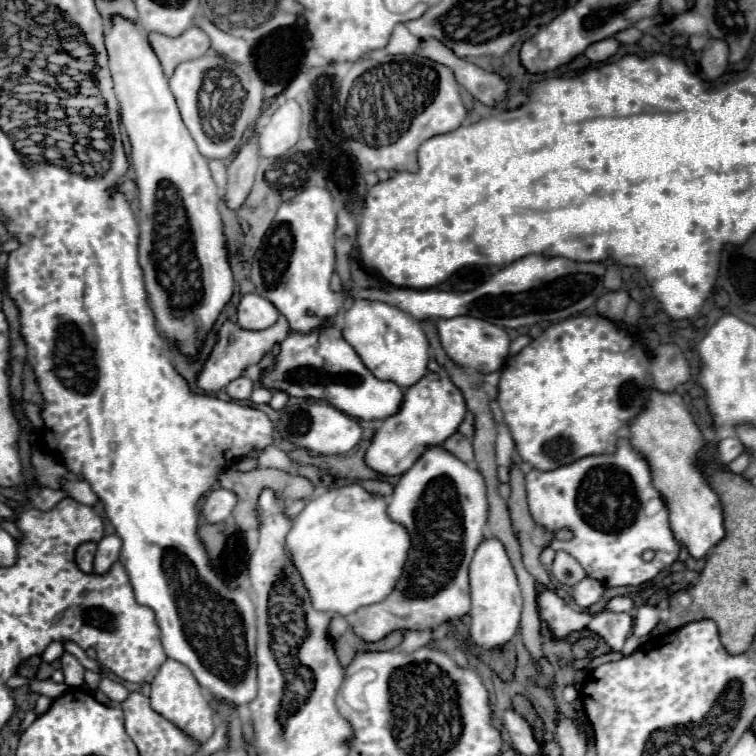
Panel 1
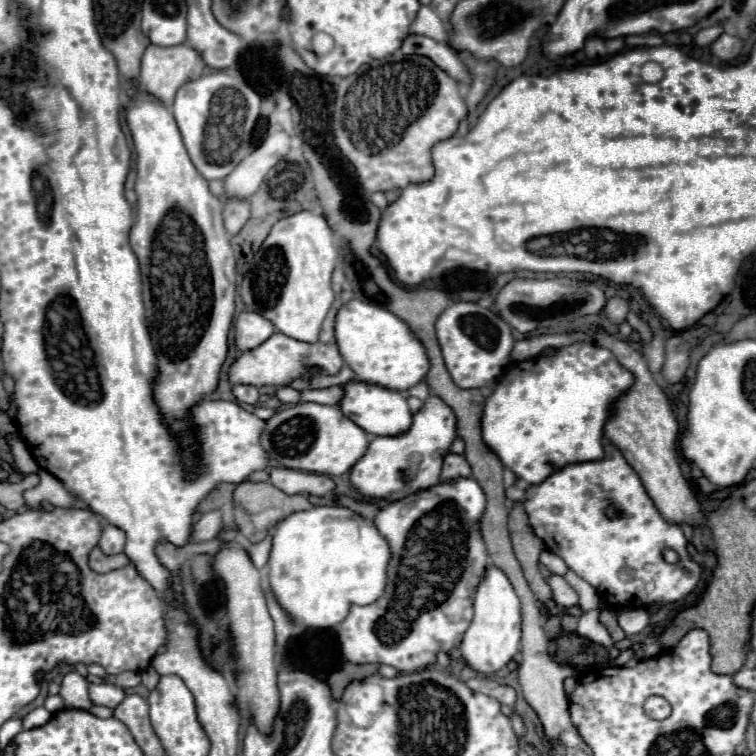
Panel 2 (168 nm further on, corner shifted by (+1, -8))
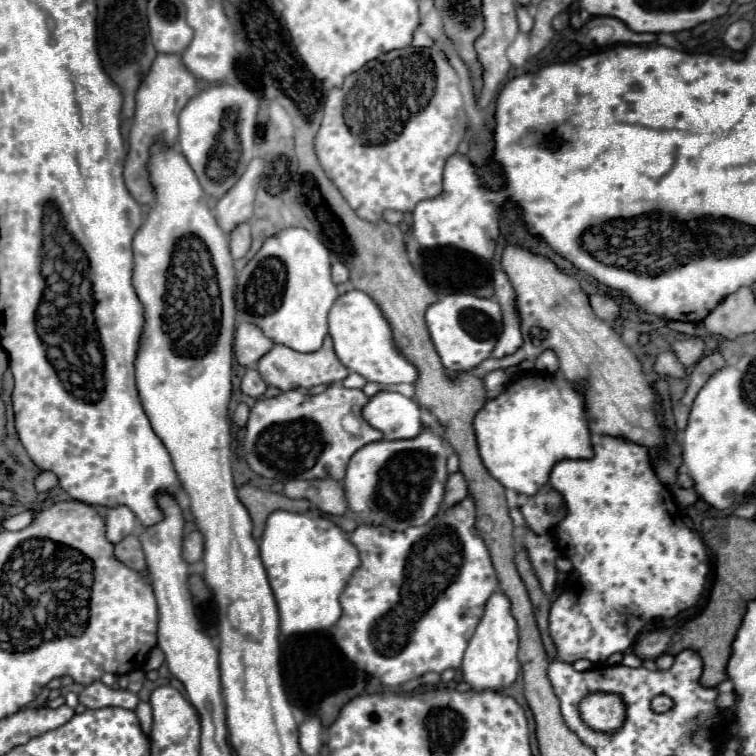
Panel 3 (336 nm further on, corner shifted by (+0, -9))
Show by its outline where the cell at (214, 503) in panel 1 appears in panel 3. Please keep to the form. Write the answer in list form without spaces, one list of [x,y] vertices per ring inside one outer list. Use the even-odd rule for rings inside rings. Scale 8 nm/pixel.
[[[193,531],[183,539],[183,559],[187,563],[197,563],[201,557],[203,557],[203,535],[199,531]]]

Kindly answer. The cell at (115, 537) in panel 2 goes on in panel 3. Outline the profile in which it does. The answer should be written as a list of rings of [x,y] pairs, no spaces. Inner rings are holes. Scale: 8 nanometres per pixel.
[[[125,505],[111,507],[107,513],[107,539],[111,543],[119,543],[125,535],[133,533],[137,527],[137,517]]]

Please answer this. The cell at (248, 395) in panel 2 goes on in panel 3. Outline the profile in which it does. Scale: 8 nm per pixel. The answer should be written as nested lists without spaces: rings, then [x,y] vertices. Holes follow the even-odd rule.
[[[247,369],[247,373],[243,375],[243,379],[241,379],[241,391],[243,393],[247,393],[249,397],[261,397],[263,393],[265,393],[265,389],[267,389],[267,383],[259,377],[259,371],[257,369]]]

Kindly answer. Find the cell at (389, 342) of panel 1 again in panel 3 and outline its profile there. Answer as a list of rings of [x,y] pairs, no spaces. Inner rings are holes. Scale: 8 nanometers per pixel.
[[[347,291],[339,295],[335,305],[329,311],[329,335],[335,345],[339,361],[353,373],[359,373],[367,381],[379,385],[393,383],[415,383],[417,369],[393,347],[391,327],[385,321],[383,313],[363,291]]]

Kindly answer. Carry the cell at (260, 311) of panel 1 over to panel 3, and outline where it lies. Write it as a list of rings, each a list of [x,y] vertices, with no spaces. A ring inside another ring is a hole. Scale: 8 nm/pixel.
[[[241,323],[235,331],[235,359],[241,367],[255,365],[265,353],[269,353],[273,347],[273,341],[267,339],[259,327],[251,323]]]

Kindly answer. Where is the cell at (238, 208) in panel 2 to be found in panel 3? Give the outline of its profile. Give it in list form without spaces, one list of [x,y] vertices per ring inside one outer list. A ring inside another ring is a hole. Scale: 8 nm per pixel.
[[[243,223],[239,225],[231,235],[229,235],[229,243],[231,243],[231,255],[233,259],[241,259],[247,255],[249,247],[251,247],[251,233],[249,233],[249,225]]]

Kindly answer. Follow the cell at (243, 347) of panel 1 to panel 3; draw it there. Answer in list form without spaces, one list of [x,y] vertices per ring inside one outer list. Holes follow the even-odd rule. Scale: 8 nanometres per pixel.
[[[327,337],[323,347],[319,351],[315,351],[315,353],[297,353],[297,351],[293,351],[289,347],[275,345],[255,367],[259,369],[259,373],[263,375],[267,385],[279,387],[281,391],[311,389],[315,385],[327,385],[327,383],[333,383],[333,381],[343,381],[349,375],[349,369],[337,359],[337,355],[333,351],[331,337]]]

